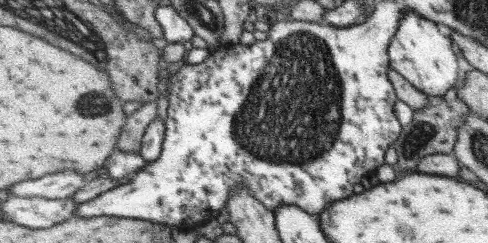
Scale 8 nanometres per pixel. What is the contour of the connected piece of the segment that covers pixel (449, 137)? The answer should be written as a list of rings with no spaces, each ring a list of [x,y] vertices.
[[[458,76],[458,86],[454,86],[444,93],[444,100],[437,103],[430,102],[424,108],[414,110],[410,121],[402,127],[393,145],[397,154],[398,166],[402,167],[403,170],[415,168],[417,162],[423,156],[450,153],[452,151],[454,142],[456,142],[456,128],[458,128],[458,124],[462,124],[466,114],[472,113],[468,105],[456,95],[456,88],[460,88],[464,80],[465,76]]]

